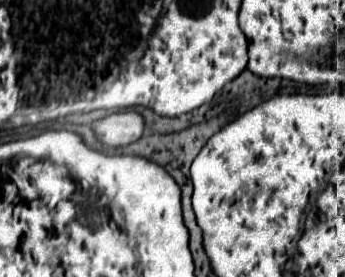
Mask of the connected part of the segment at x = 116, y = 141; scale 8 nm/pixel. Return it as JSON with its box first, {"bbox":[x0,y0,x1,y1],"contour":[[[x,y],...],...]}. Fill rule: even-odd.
{"bbox":[93,112,145,148],"contour":[[[121,112],[99,120],[93,128],[105,146],[117,148],[139,140],[145,132],[145,120],[137,112]]]}

